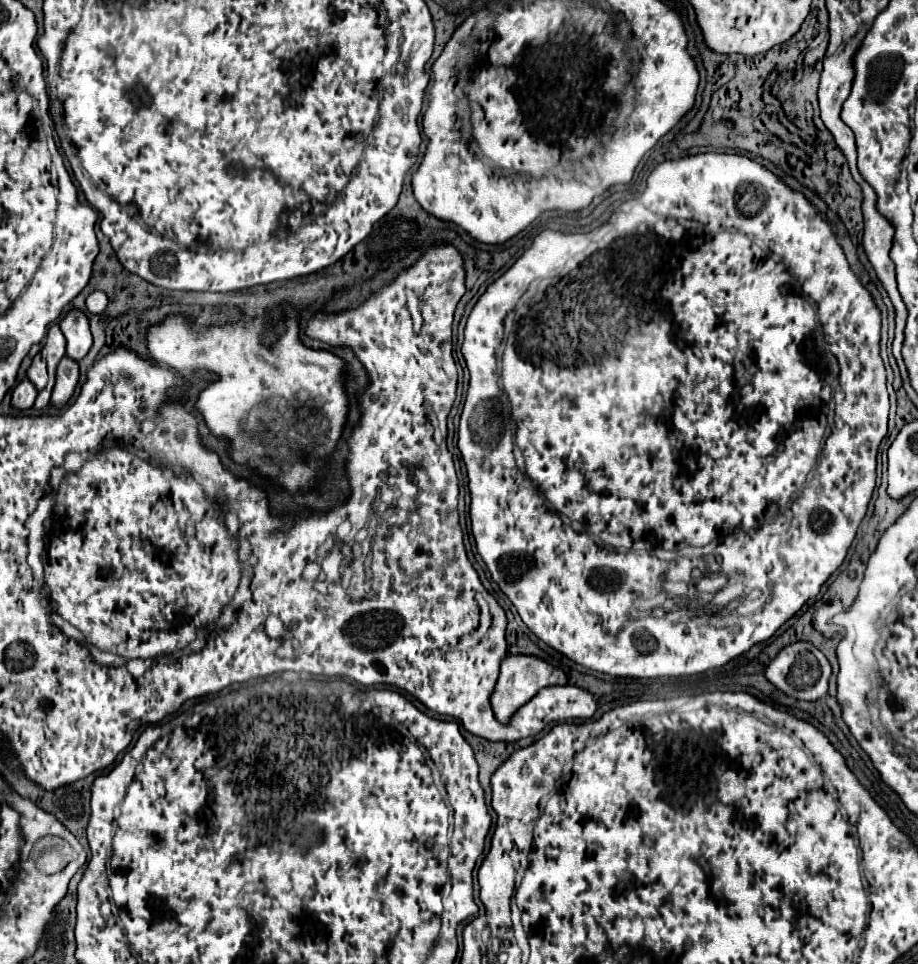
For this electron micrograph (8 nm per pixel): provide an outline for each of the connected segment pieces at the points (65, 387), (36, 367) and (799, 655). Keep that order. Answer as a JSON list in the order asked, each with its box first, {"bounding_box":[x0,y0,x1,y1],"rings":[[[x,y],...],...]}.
[{"bounding_box":[52,357,80,405],"rings":[[[62,357],[62,361],[58,363],[58,369],[56,369],[56,385],[52,391],[52,403],[64,405],[72,397],[72,393],[78,385],[78,379],[80,379],[78,363],[70,361],[68,357]]]},{"bounding_box":[28,353,48,391],"rings":[[[40,353],[32,359],[32,365],[28,369],[28,379],[36,385],[38,391],[42,391],[46,387],[46,381],[48,381],[48,377],[46,377],[46,359]]]},{"bounding_box":[766,641,830,701],"rings":[[[798,641],[798,643],[792,643],[790,647],[784,647],[772,661],[770,665],[766,667],[766,679],[776,687],[780,689],[784,695],[792,697],[792,699],[800,699],[800,701],[818,701],[826,695],[828,691],[828,679],[830,679],[830,663],[826,661],[826,657],[816,649],[812,647],[810,643],[804,643],[804,641]]]}]

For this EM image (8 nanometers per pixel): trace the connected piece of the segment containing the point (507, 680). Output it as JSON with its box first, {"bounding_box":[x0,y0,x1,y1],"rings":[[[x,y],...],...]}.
{"bounding_box":[490,655,566,725],"rings":[[[508,655],[502,665],[500,665],[500,675],[498,675],[498,681],[496,681],[496,687],[494,687],[494,693],[490,697],[490,705],[492,705],[492,711],[494,711],[494,717],[502,723],[502,725],[510,725],[514,713],[524,705],[528,703],[540,689],[544,687],[552,687],[552,685],[566,685],[566,675],[548,665],[546,661],[538,659],[538,657],[532,657],[532,655]]]}

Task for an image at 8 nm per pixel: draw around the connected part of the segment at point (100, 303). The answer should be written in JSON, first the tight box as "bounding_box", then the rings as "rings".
{"bounding_box":[86,291,106,313],"rings":[[[92,291],[88,297],[86,297],[86,309],[90,313],[102,313],[106,309],[106,293],[104,291]]]}

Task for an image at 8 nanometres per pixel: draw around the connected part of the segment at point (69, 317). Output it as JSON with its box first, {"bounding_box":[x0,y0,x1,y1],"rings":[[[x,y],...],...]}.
{"bounding_box":[60,309,92,359],"rings":[[[72,309],[66,313],[66,317],[60,321],[60,329],[66,337],[66,355],[70,359],[82,359],[90,345],[92,345],[92,335],[90,335],[90,325],[88,317],[80,309]]]}

